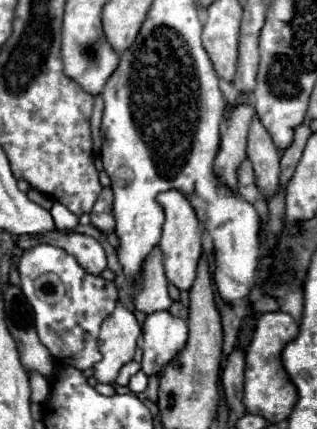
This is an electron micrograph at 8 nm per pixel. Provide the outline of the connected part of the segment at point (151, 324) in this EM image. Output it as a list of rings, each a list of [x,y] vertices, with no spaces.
[[[155,311],[147,315],[143,325],[143,361],[141,369],[147,375],[157,375],[163,365],[183,349],[187,341],[187,321],[173,317],[169,311]]]

